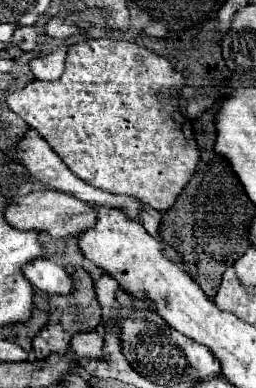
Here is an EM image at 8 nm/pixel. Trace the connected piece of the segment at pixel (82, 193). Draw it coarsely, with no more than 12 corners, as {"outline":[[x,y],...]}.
{"outline":[[28,131],[16,157],[26,177],[70,191],[90,205],[140,217],[134,197],[112,195],[82,183],[52,147]]}

